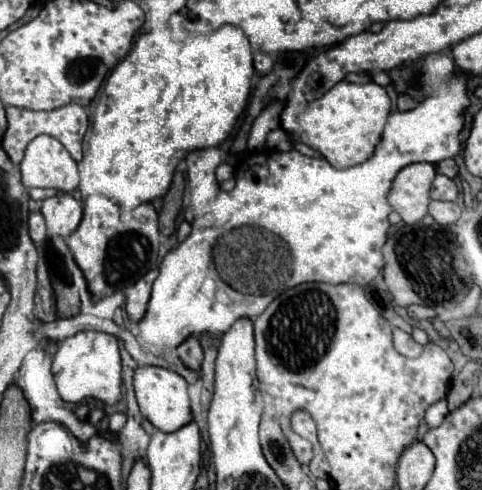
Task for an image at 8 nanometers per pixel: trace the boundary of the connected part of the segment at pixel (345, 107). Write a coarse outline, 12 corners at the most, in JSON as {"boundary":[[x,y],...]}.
{"boundary":[[342,80],[302,114],[300,142],[334,168],[374,154],[386,88]]}

